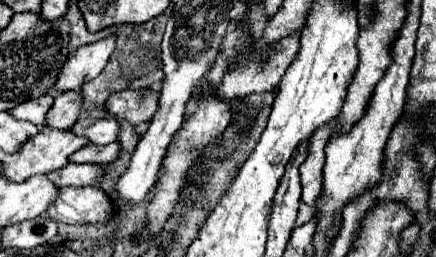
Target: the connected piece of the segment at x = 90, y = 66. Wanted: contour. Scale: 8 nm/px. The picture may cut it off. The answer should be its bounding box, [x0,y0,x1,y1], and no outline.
[53,35,117,91]

